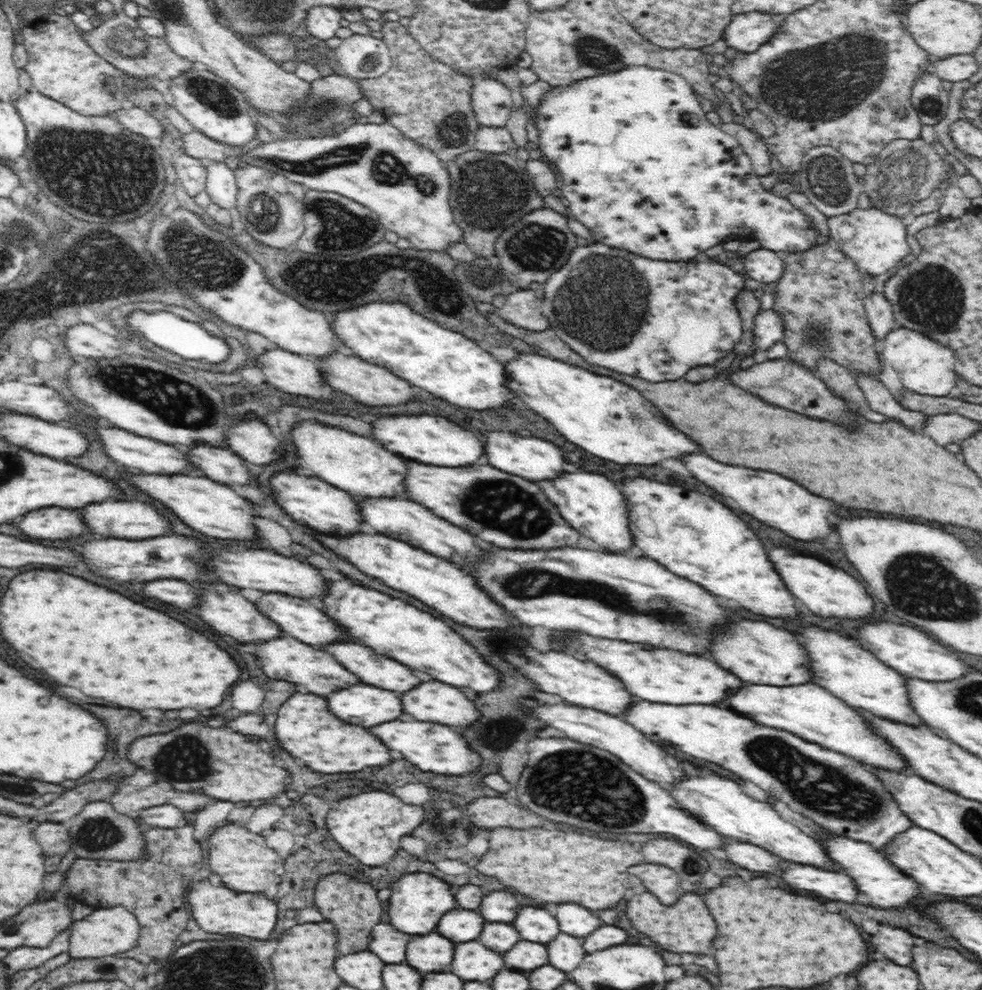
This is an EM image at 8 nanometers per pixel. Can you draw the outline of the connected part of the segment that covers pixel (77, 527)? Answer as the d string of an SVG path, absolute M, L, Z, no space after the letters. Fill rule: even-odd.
M42 508L28 512L22 522L18 522L18 526L26 536L44 540L66 540L84 534L78 510L64 508Z

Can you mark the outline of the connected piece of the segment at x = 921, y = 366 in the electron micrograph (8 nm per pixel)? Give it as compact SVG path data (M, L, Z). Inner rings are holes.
M897 325L884 336L882 354L883 364L890 364L908 391L930 397L944 397L956 393L956 380L960 378L955 371L956 357L952 349L928 338L917 330Z

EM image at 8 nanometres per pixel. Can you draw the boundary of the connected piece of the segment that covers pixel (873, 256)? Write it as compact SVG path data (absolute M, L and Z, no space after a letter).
M878 207L855 208L848 214L828 216L828 228L831 240L850 257L862 270L870 274L884 274L890 268L896 268L898 262L910 254L908 233L906 233L909 220L896 218L893 214L886 214Z

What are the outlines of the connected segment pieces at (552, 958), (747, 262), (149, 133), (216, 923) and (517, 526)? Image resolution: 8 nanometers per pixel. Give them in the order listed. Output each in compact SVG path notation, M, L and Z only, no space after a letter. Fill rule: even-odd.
M562 931L546 945L546 949L548 964L566 974L570 974L572 970L578 968L578 964L586 956L582 938L574 938Z
M764 248L755 249L742 258L743 275L765 284L773 284L785 273L782 253Z
M130 108L130 110L116 110L112 114L120 124L124 124L130 132L142 135L144 138L160 138L164 134L165 120L150 116L142 108Z
M198 882L190 886L185 894L190 904L190 912L196 918L198 926L204 932L216 932L216 934L238 934L238 936L250 936L258 940L270 938L274 924L276 924L276 904L262 894L238 894L234 890L228 890L224 886L214 886L210 882Z
M412 462L408 464L408 470L406 492L410 500L424 504L436 516L496 544L498 548L552 550L574 548L578 544L578 532L562 522L558 510L550 506L550 500L534 482L480 464L474 464L474 468L440 468Z

